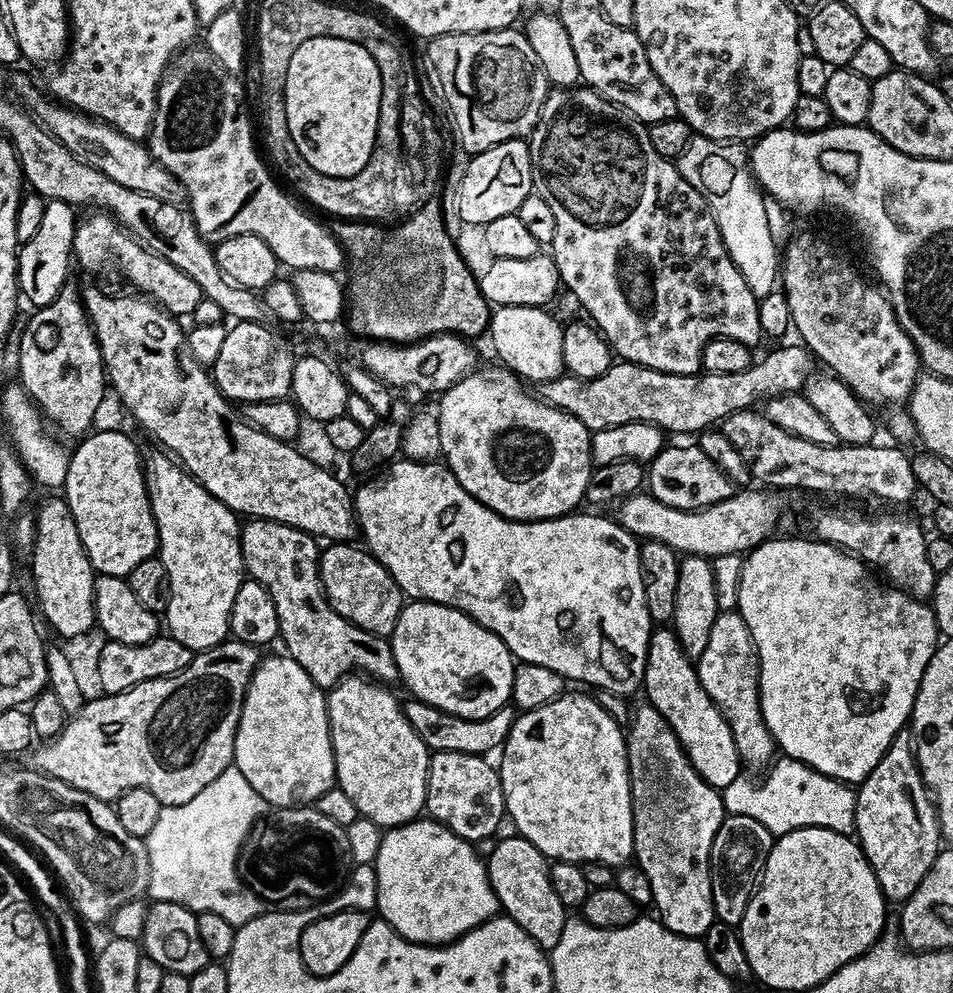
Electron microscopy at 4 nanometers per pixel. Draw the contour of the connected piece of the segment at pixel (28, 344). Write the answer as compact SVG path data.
M65 286L49 305L29 315L22 330L18 370L19 387L61 437L80 438L93 427L96 411L104 400L104 388L106 392L104 359L81 293L72 286Z

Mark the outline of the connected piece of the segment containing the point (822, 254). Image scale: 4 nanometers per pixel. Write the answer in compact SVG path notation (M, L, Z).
M800 232L796 237L793 235L783 245L782 291L790 306L792 328L801 336L799 339L803 346L829 373L839 376L840 381L848 385L865 405L884 403L887 406L904 406L911 401L916 382L922 375L920 355L898 322L887 295L869 280L860 276L859 270L850 261L844 260L842 249L835 248L830 241L812 232Z

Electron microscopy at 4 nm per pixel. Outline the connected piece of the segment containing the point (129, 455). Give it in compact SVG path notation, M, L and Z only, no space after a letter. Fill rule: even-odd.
M95 432L71 449L62 496L68 501L93 569L101 576L127 578L138 562L151 560L158 552L158 530L144 481L142 452L124 432Z

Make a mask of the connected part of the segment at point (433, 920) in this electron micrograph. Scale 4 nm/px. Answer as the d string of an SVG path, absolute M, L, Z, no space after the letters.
M417 818L409 824L389 828L380 837L376 870L376 906L379 919L388 923L399 936L412 944L443 946L458 936L465 936L482 922L492 919L501 911L498 898L488 877L488 865L475 852L473 841L463 840L444 824L431 818Z

